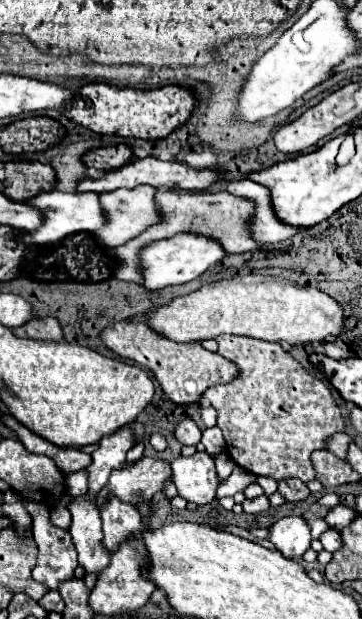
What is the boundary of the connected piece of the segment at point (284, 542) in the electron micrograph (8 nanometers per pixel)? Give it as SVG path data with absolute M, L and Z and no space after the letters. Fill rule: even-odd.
M283 517L267 531L267 541L271 541L275 549L281 551L287 559L297 559L309 549L311 535L303 517Z

